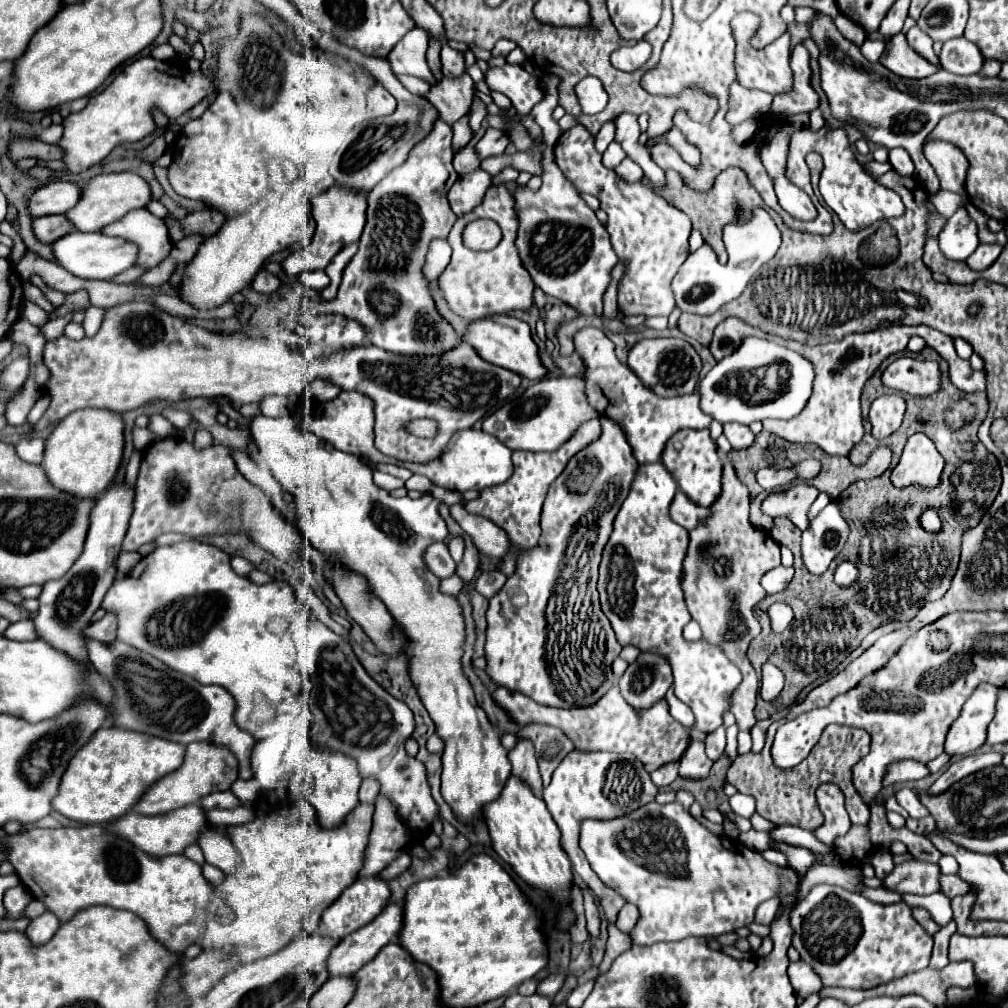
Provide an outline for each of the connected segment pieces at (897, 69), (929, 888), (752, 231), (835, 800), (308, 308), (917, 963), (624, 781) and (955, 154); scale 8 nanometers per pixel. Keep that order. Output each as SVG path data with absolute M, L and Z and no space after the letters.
M904 33L894 35L886 43L886 51L880 57L880 63L896 75L932 75L938 71L936 65L932 65L908 45Z
M918 859L896 865L890 875L882 879L882 885L900 895L932 895L940 889L938 885L940 869L934 863L922 863Z
M756 209L746 223L732 223L724 227L724 243L730 255L728 267L718 263L718 257L710 245L702 245L696 253L692 253L684 261L684 265L672 279L672 293L676 299L676 307L682 313L712 315L722 305L740 297L748 283L758 275L762 265L776 255L780 247L780 231L764 209Z
M834 783L822 784L816 791L817 803L826 821L820 829L814 831L816 839L824 845L832 845L832 841L850 829L850 819L844 804L844 794Z
M436 121L432 133L420 141L404 165L396 167L392 173L388 173L372 191L368 197L368 211L366 211L366 227L360 237L360 249L348 263L348 267L342 273L342 283L338 287L338 295L332 301L318 301L312 303L312 299L302 299L302 309L310 315L344 315L346 319L358 321L368 329L368 341L384 351L390 351L394 355L442 355L454 347L460 345L460 337L456 335L454 327L438 313L436 303L430 295L430 281L424 277L422 267L426 263L428 245L432 239L448 237L456 215L450 211L446 193L459 178L458 173L452 167L452 127L444 121Z
M826 883L812 885L810 893L792 907L790 927L794 931L792 945L796 941L796 951L800 953L800 959L814 969L824 987L870 989L906 973L926 969L934 945L934 939L918 925L918 921L912 917L912 909L906 903L880 905L868 901L854 891Z
M578 749L570 751L564 757L564 761L556 767L552 775L552 783L544 789L546 807L562 833L562 847L568 853L574 865L574 871L600 899L600 905L610 923L616 921L616 915L626 903L626 899L620 897L612 887L602 885L602 881L590 869L590 865L584 865L584 855L582 855L582 849L578 847L580 821L584 817L600 817L600 819L620 817L620 813L628 813L632 809L638 809L640 805L654 801L656 793L658 793L658 787L652 783L650 773L634 755L630 753L618 755L618 753L606 753L606 751L578 751Z
M934 140L924 143L923 153L926 159L934 165L942 189L946 191L954 191L954 193L962 193L964 185L966 185L966 173L968 173L968 159L962 153L962 149L958 149L956 145L948 143L948 141Z

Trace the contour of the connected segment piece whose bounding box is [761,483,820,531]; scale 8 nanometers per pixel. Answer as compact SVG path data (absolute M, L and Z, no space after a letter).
M794 483L792 487L769 495L762 503L761 509L772 517L786 515L804 531L810 525L808 509L818 497L818 489L808 483Z

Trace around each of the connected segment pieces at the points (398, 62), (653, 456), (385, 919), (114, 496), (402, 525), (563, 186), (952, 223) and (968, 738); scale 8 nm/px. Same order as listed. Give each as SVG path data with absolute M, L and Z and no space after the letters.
M420 27L410 29L410 33L404 35L404 39L388 55L388 61L394 73L396 75L416 75L436 85L436 79L430 73L428 63L426 63L426 49L428 49L428 35Z
M594 327L580 329L574 335L574 347L580 357L586 361L586 393L588 401L602 415L616 419L626 431L628 443L634 451L638 463L660 461L664 443L680 429L704 429L710 425L712 417L700 409L700 393L676 395L676 397L658 397L654 391L642 385L642 381L632 373L632 369L618 361L614 353L614 343Z
M394 903L388 905L374 921L370 921L368 925L364 925L362 929L354 931L352 935L348 935L346 939L340 941L340 945L332 951L332 957L328 961L328 969L332 975L354 975L356 969L362 969L368 961L372 961L372 957L376 957L376 953L388 945L400 939L400 931L402 931L402 921L404 921L404 903Z
M120 483L104 491L90 513L90 529L82 555L62 579L48 581L42 589L42 595L38 597L40 609L38 615L34 617L38 639L48 641L50 647L70 655L76 661L88 661L84 629L90 625L92 615L100 607L108 587L114 583L120 541L124 539L130 515L132 515L132 489Z
M258 415L250 425L252 439L260 451L260 457L268 463L274 479L284 491L294 495L296 526L312 549L330 557L330 563L354 573L360 573L368 581L368 591L376 595L390 611L396 629L406 637L408 675L424 703L430 719L436 725L436 735L444 743L442 751L442 797L452 807L456 817L464 823L482 817L482 807L494 801L506 779L510 777L508 751L500 745L500 731L490 725L486 713L474 699L474 689L462 669L462 645L466 639L466 623L462 607L454 595L440 591L440 579L424 563L424 553L434 541L444 541L448 531L446 523L438 513L440 499L422 495L420 499L402 497L396 499L388 491L380 489L372 481L372 469L358 463L356 455L336 451L332 445L320 440L312 433L302 433L294 417L270 419Z
M548 143L544 157L544 183L538 191L516 185L514 207L518 217L516 249L524 269L532 281L582 315L602 315L604 293L612 281L612 269L618 261L610 245L606 227L598 221L596 213L580 197L580 191L564 177L554 163L554 143Z
M958 209L940 233L940 249L950 259L964 261L978 249L978 245L978 225L968 217L966 209Z
M982 683L976 687L972 697L964 703L960 717L950 727L946 739L946 751L950 755L962 755L976 751L986 743L986 729L994 717L998 687Z

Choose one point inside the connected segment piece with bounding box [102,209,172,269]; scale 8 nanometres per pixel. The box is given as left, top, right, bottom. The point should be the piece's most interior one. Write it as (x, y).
(151, 235)

